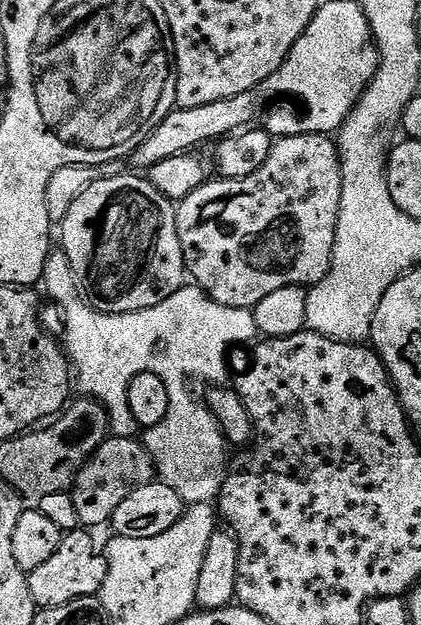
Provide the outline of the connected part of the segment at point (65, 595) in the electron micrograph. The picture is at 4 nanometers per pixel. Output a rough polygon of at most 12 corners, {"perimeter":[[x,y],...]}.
{"perimeter":[[84,529],[28,575],[37,608],[99,596],[108,561]]}

